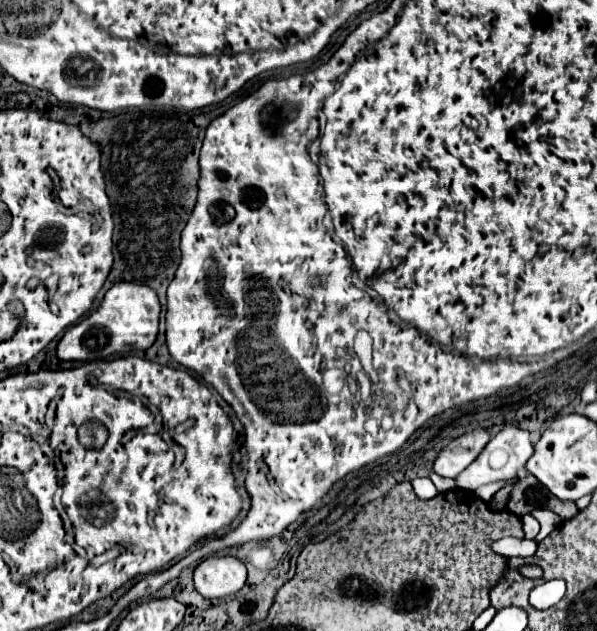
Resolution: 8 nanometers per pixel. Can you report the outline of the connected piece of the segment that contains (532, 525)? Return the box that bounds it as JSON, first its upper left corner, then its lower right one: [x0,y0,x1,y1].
[521,514,539,538]

